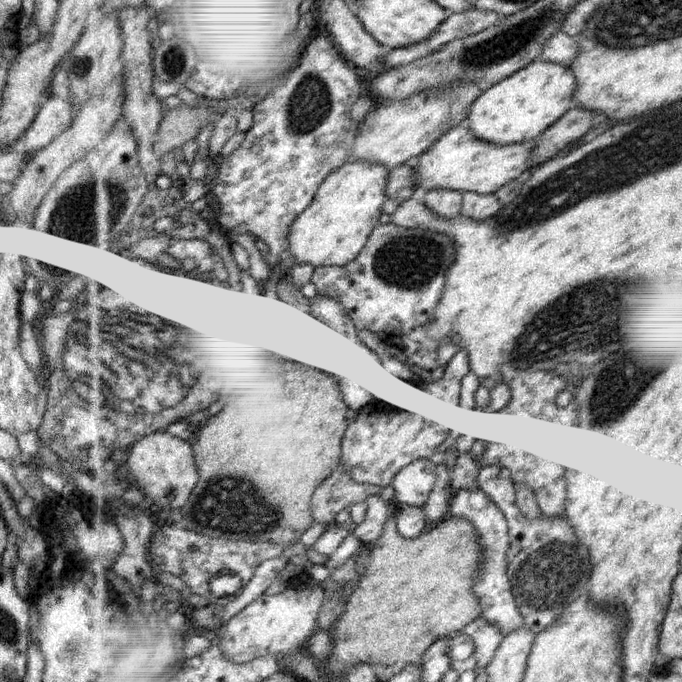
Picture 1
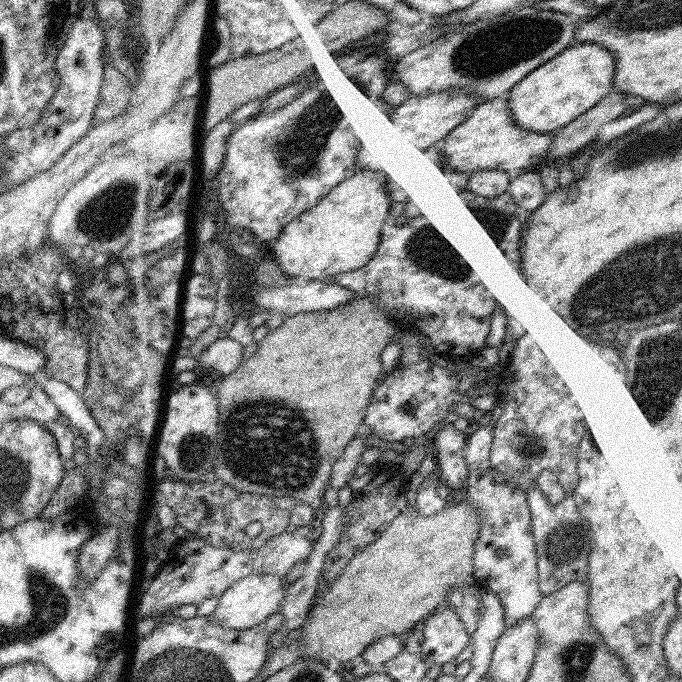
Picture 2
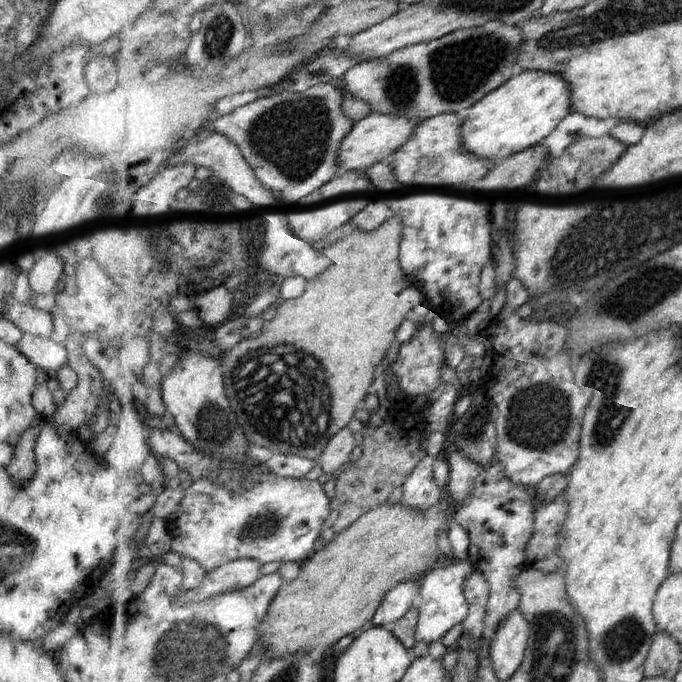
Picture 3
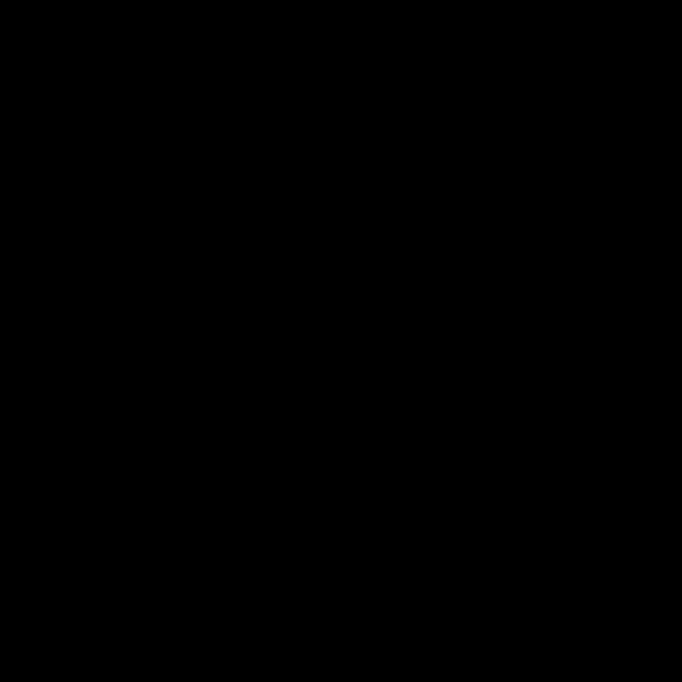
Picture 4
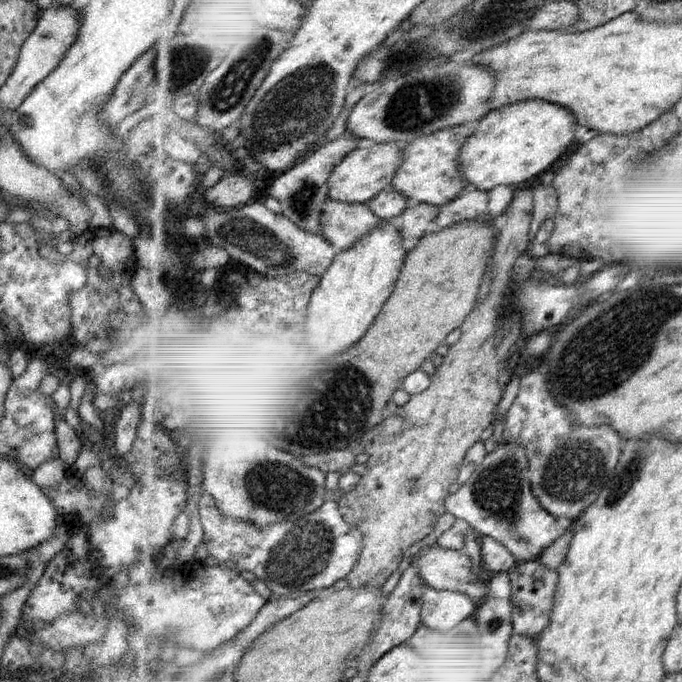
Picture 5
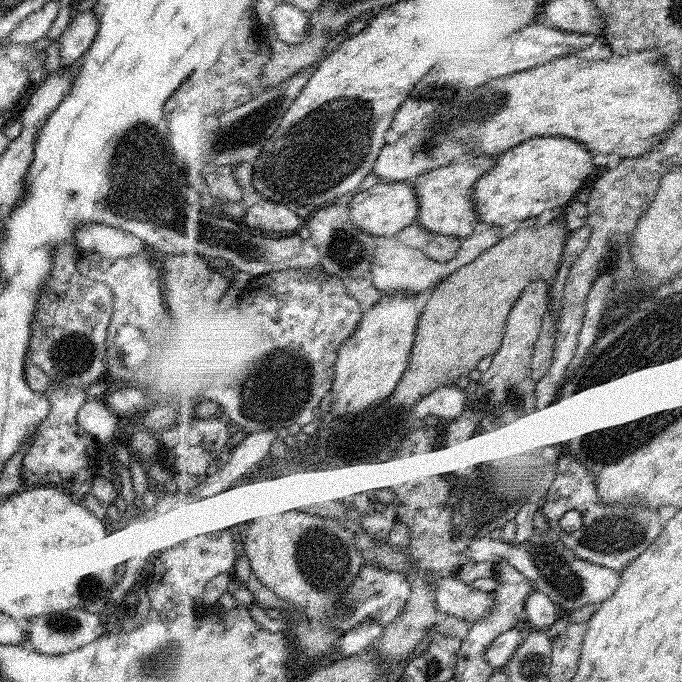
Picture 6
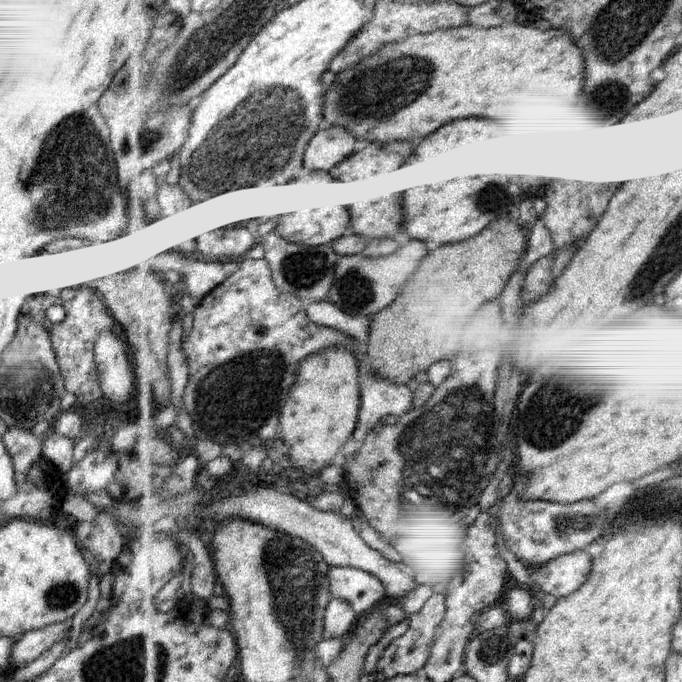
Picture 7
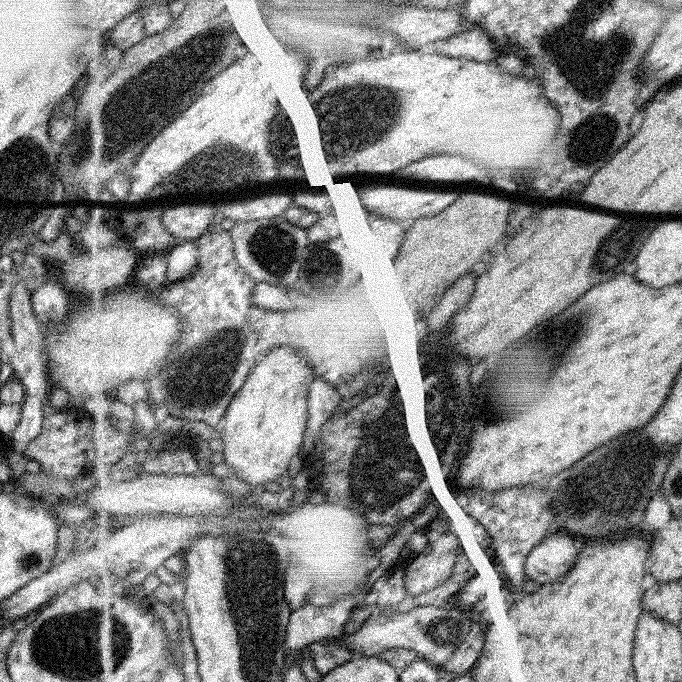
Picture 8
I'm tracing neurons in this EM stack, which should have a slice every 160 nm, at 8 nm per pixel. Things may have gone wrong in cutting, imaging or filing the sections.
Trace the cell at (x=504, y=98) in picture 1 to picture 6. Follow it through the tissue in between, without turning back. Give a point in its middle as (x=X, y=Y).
(x=544, y=174)

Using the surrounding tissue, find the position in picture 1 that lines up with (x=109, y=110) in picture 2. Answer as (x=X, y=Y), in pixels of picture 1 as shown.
(x=62, y=131)

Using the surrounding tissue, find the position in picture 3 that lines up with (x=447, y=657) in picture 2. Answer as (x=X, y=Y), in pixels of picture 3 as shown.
(x=446, y=623)

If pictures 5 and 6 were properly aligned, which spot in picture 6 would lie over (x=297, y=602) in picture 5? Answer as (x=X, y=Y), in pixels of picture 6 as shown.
(x=337, y=651)

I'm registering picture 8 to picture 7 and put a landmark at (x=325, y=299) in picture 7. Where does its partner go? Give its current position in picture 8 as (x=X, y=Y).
(x=288, y=271)

